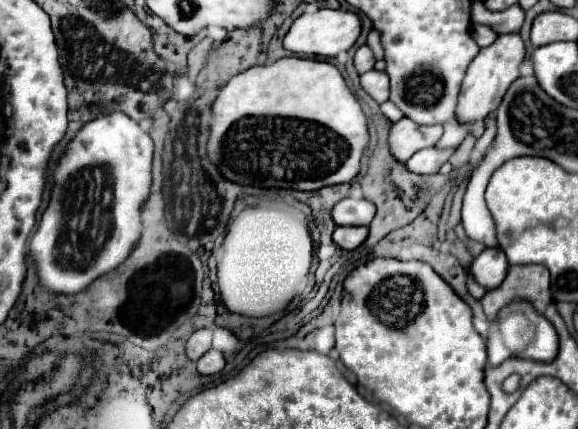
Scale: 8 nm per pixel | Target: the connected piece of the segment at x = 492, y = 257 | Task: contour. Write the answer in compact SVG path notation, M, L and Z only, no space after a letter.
M486 248L480 256L474 258L474 262L468 268L474 280L486 290L498 288L506 278L506 270L508 270L508 260L500 248Z

